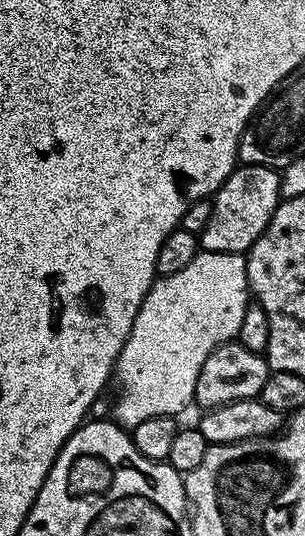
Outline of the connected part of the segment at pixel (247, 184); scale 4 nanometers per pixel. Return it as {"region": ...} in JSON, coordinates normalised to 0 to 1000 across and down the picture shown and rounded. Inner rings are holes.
{"region":[[[777,308],[695,369],[689,412],[649,440],[659,468],[800,474],[836,455],[846,440],[859,440],[921,375],[915,315],[889,310]]]}

